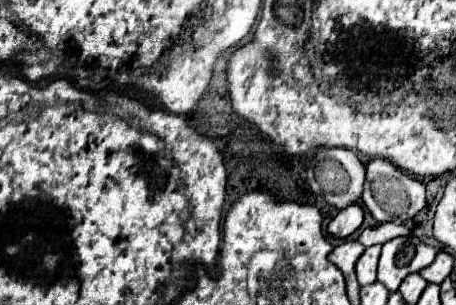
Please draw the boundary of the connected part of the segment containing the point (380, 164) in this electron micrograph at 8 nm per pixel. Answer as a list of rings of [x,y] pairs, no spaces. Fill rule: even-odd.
[[[371,159],[367,163],[367,183],[365,183],[365,189],[363,189],[363,203],[367,205],[367,209],[371,211],[371,215],[377,223],[395,221],[397,225],[401,225],[407,219],[415,217],[427,205],[425,185],[407,177],[405,173],[395,169],[385,159]]]

